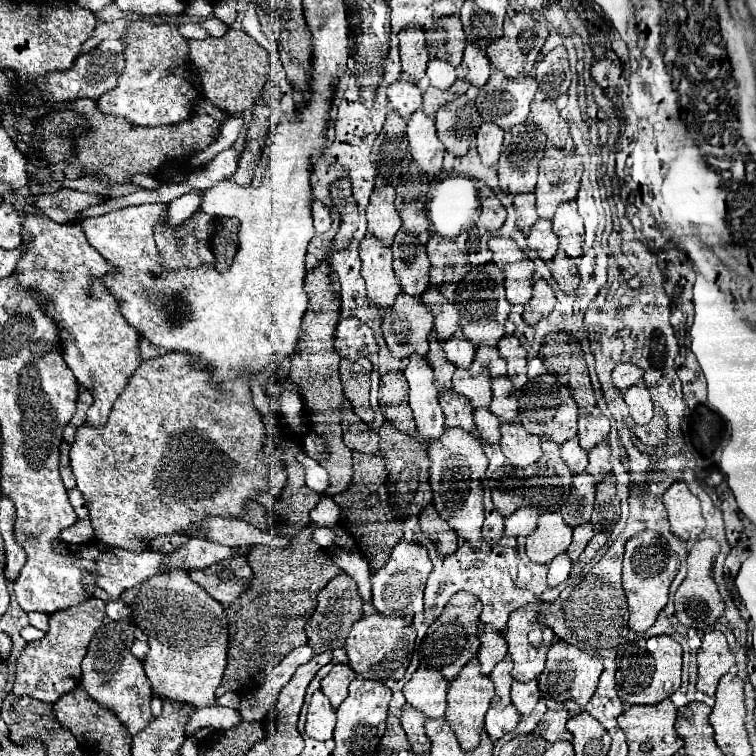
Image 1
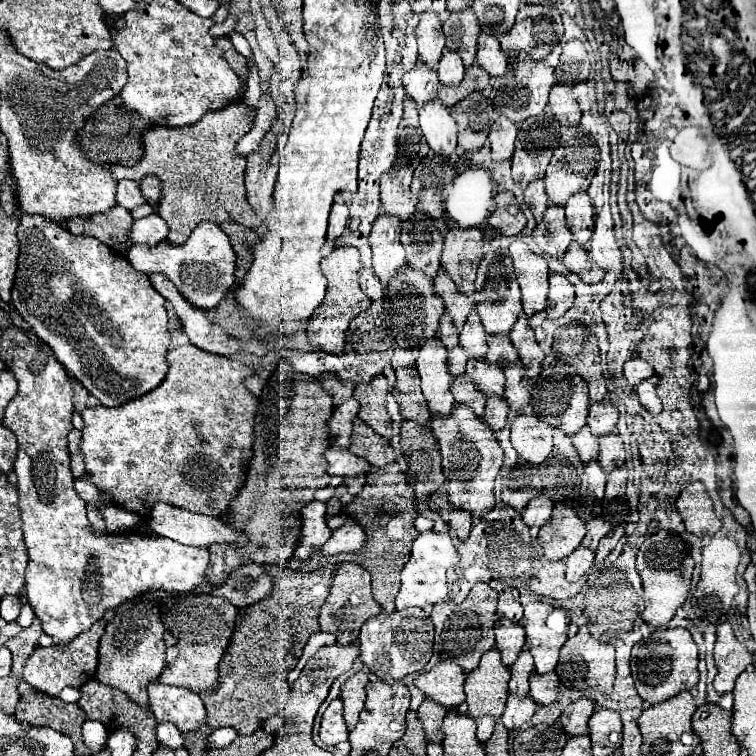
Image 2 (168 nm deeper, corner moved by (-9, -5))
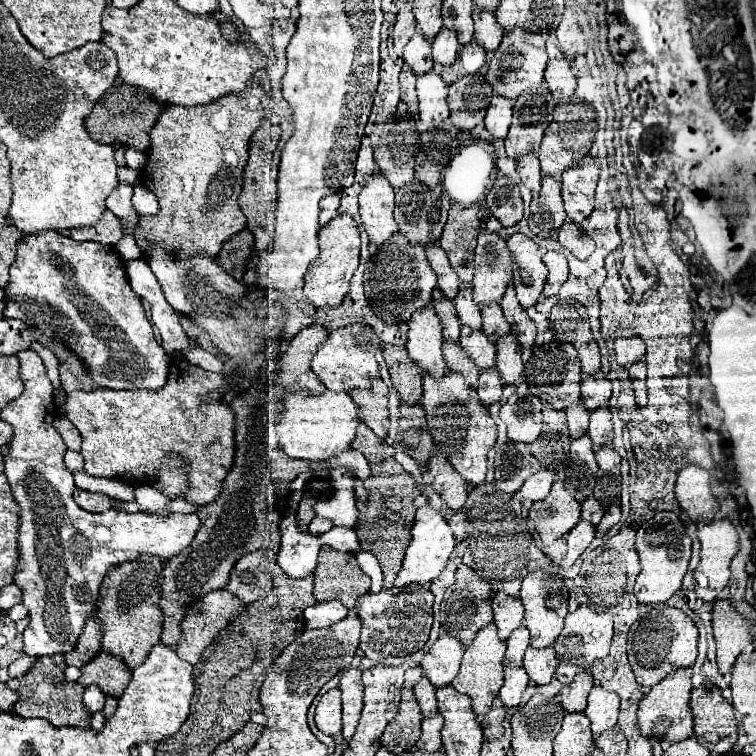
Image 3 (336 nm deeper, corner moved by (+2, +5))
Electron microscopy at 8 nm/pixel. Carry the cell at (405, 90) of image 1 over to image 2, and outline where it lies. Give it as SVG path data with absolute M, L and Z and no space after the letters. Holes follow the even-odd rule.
M419 62L415 68L411 68L403 76L403 86L405 86L407 94L417 104L425 104L425 102L429 102L429 100L433 100L437 96L439 78L437 78L437 72L433 68Z

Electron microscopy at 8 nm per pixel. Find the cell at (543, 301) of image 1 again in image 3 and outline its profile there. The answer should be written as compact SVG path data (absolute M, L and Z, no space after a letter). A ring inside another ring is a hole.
M546 252L544 264L550 270L546 286L544 286L544 296L554 296L560 292L562 284L568 280L568 262L566 262L564 254L560 254L560 252Z

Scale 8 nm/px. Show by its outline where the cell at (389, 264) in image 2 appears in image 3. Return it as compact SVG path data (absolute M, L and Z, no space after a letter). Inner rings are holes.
M374 174L360 192L360 218L370 246L382 246L398 226L394 222L394 192L382 174Z

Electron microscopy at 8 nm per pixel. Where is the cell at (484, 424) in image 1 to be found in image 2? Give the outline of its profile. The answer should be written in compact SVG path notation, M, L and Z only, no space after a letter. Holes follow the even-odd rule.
M489 396L487 398L487 406L485 406L485 422L491 426L491 430L501 430L507 424L507 416L509 416L509 404L503 396Z

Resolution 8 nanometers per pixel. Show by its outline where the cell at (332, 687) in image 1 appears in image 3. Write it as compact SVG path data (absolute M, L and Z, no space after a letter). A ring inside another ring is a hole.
M348 668L340 676L340 692L342 692L342 734L344 740L350 740L358 716L362 710L362 680L360 680L360 670L358 668Z

